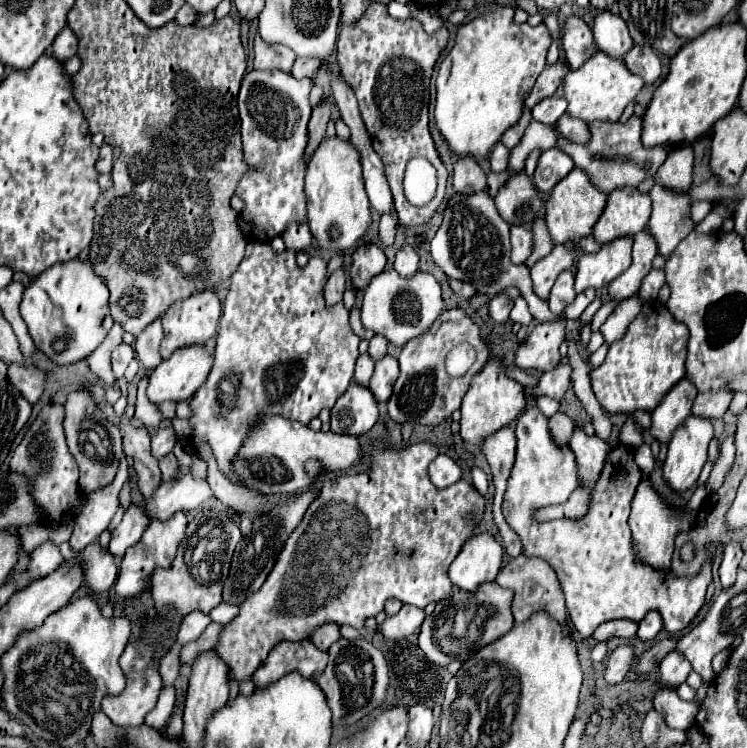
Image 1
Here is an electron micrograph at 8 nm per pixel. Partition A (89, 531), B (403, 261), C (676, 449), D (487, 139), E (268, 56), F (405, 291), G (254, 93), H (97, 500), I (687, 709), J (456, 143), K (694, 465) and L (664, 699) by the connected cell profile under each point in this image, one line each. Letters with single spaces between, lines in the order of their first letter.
A H
B
C K
D J
E
F
G
I L

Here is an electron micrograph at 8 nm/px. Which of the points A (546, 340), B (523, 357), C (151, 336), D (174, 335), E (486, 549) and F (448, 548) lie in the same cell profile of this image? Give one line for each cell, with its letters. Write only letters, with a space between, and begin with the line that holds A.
A B
C
D
E
F

